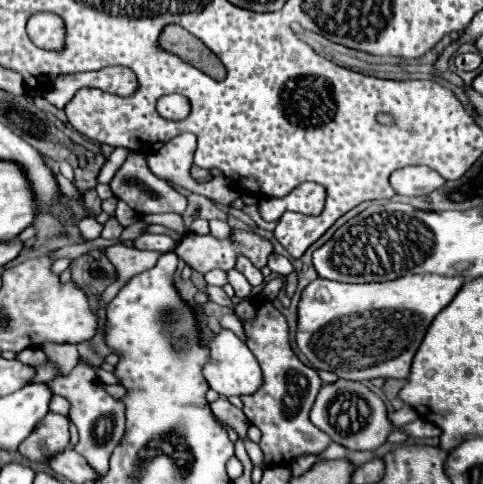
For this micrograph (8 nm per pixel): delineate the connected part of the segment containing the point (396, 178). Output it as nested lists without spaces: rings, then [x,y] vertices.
[[[406,166],[390,176],[390,184],[400,196],[426,196],[444,182],[446,180],[438,172],[426,166]]]

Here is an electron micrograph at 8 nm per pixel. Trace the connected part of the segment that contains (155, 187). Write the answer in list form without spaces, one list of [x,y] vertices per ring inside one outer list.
[[[132,152],[124,164],[118,168],[118,172],[114,174],[112,182],[110,182],[110,188],[112,188],[112,194],[120,200],[124,200],[132,210],[136,210],[138,214],[146,216],[146,214],[162,214],[162,212],[176,212],[176,214],[182,214],[186,210],[186,198],[176,192],[166,180],[160,180],[156,178],[148,164],[146,164],[146,156],[140,154],[140,152]]]

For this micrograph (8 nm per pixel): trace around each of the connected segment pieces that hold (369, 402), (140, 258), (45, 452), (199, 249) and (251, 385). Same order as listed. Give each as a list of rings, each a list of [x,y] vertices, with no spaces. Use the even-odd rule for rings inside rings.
[[[338,380],[334,384],[322,386],[310,410],[310,420],[314,426],[326,432],[332,442],[342,444],[348,450],[376,450],[386,442],[386,436],[392,430],[384,402],[364,384],[350,380]]]
[[[116,244],[116,246],[106,248],[106,256],[116,266],[120,278],[118,278],[116,284],[112,284],[112,288],[108,288],[102,294],[104,302],[110,302],[130,278],[154,268],[158,258],[160,258],[158,252],[144,252],[144,250],[138,250],[138,248],[128,248],[124,244]]]
[[[48,412],[32,434],[20,444],[20,452],[34,462],[48,462],[50,456],[70,444],[70,420],[62,414]]]
[[[232,230],[228,238],[220,240],[220,238],[214,238],[214,236],[190,236],[190,232],[184,234],[184,238],[180,240],[180,244],[176,246],[176,254],[192,268],[192,270],[198,270],[200,274],[206,274],[214,268],[220,268],[220,270],[232,270],[236,266],[236,260],[240,256],[248,256],[248,260],[256,266],[256,268],[262,268],[266,266],[268,262],[268,256],[274,252],[272,248],[272,242],[254,234],[254,232],[244,232],[244,230]]]
[[[222,328],[214,338],[206,342],[206,346],[210,350],[210,362],[204,364],[204,378],[212,390],[216,390],[220,396],[242,396],[254,394],[260,388],[260,366],[248,346],[232,330]]]

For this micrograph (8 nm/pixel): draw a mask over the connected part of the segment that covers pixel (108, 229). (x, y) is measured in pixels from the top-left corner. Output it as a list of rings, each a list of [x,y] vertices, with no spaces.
[[[113,217],[109,219],[105,224],[101,236],[104,239],[118,239],[123,231],[123,227]]]

